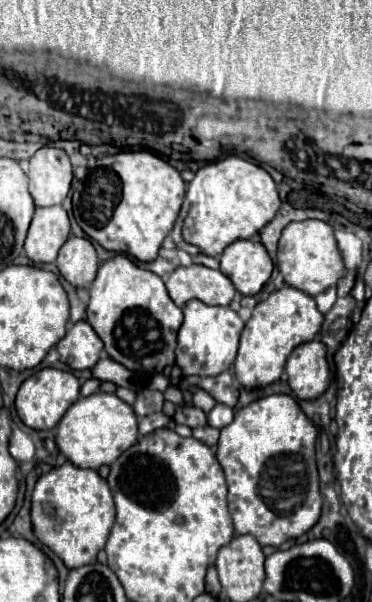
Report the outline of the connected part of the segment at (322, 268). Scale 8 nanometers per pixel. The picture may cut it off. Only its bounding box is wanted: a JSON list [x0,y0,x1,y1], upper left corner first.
[277,220,346,296]

